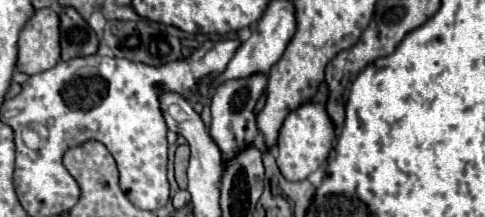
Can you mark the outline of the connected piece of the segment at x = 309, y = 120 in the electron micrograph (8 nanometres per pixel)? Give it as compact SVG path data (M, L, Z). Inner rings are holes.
M303 103L299 109L291 111L283 121L283 127L279 131L279 143L277 143L277 149L279 149L277 165L283 173L283 177L287 181L307 179L313 171L323 167L323 163L329 157L329 151L333 149L333 143L335 143L335 125L333 125L325 105Z

